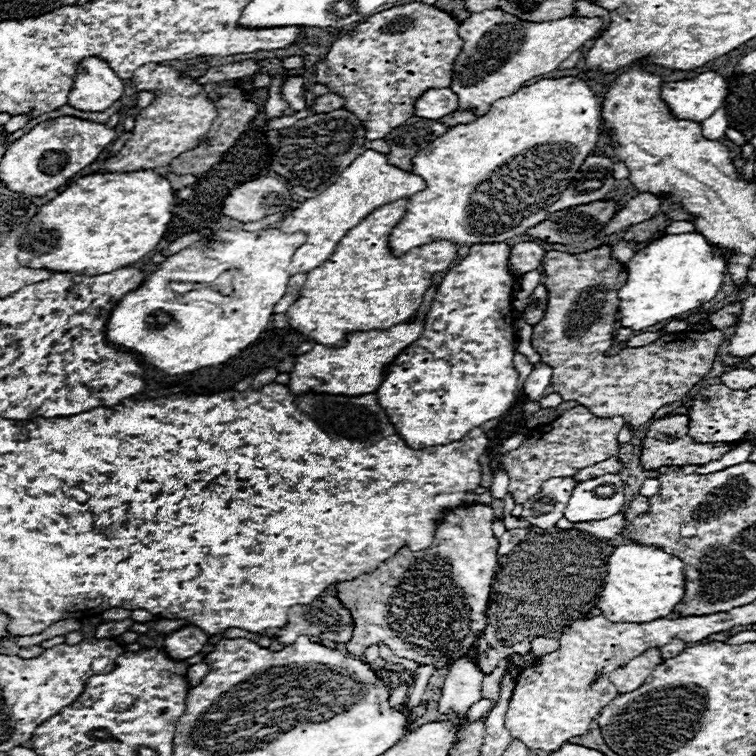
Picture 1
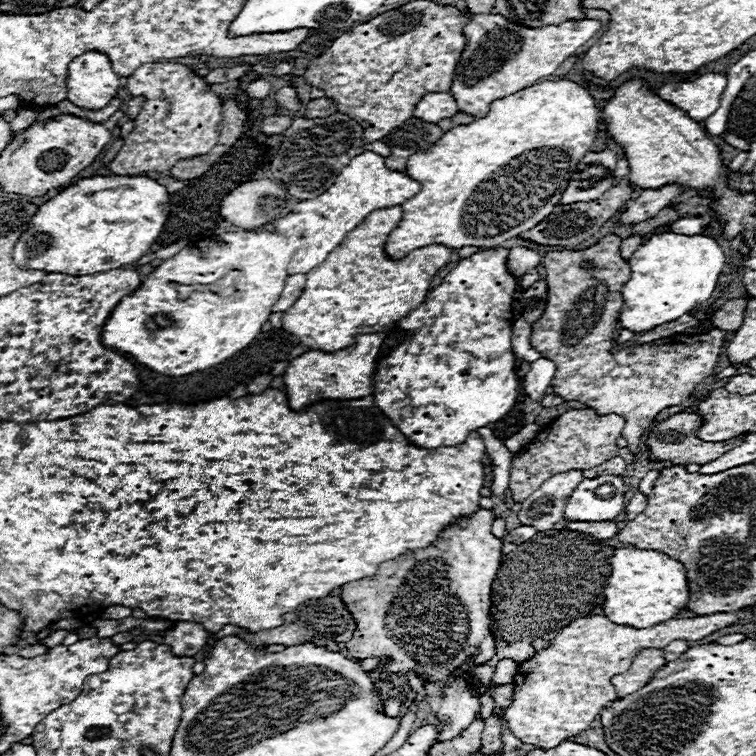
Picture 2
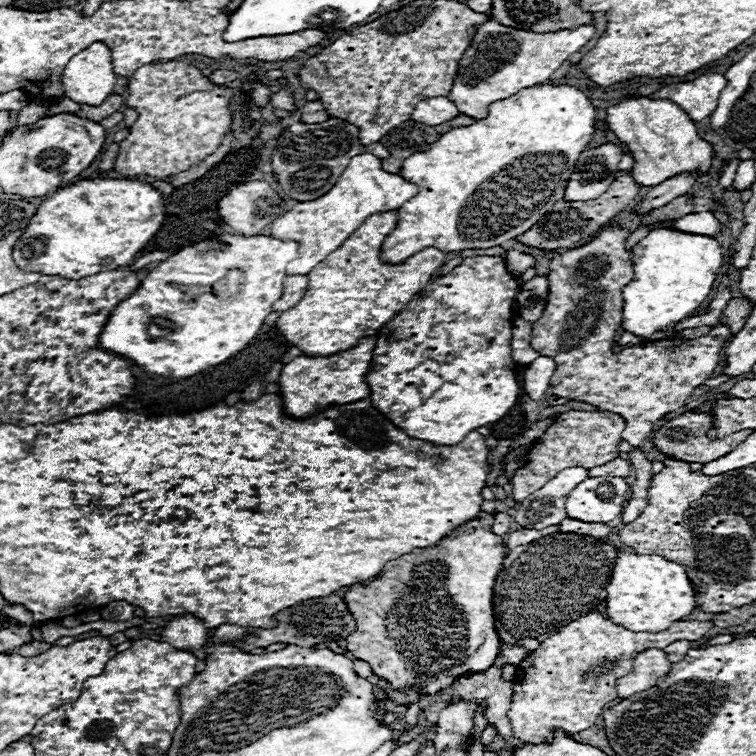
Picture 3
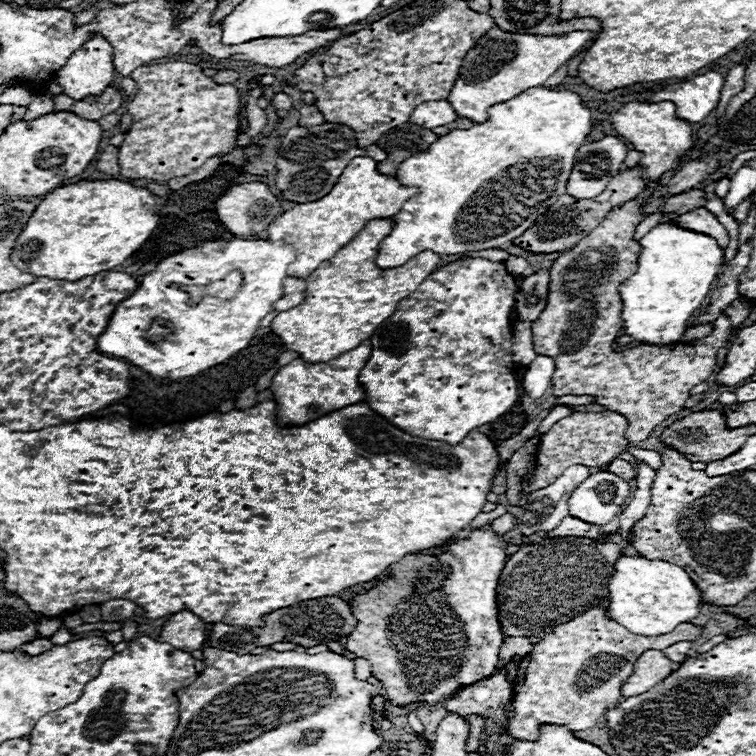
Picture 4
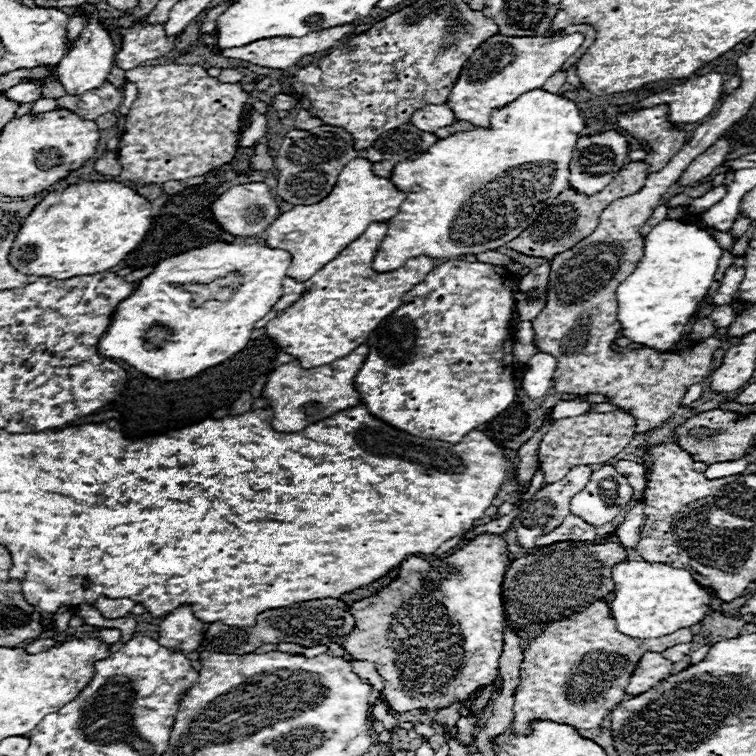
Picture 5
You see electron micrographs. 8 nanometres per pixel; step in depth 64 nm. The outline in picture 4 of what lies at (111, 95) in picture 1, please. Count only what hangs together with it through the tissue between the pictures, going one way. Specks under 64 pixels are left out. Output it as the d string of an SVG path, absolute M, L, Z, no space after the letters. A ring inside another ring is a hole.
M100 34L80 46L66 64L58 70L56 82L70 98L86 98L88 94L104 92L114 78L112 44Z

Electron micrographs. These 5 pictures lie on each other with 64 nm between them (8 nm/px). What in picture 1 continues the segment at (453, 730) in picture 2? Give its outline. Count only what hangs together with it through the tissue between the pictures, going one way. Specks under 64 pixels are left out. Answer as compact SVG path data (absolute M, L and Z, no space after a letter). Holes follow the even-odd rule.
M470 650L464 658L460 658L456 664L448 666L448 676L442 688L442 696L438 700L438 712L440 714L450 714L454 712L456 716L466 716L470 706L476 704L482 694L482 678L478 666L472 662L474 652Z

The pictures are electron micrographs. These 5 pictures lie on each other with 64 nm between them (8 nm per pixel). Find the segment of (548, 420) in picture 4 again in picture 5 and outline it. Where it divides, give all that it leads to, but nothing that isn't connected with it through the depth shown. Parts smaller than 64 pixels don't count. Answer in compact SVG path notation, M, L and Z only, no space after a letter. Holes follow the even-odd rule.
M576 396L572 400L560 400L554 410L552 410L552 420L560 420L560 418L574 418L574 416L582 416L592 412L592 406L586 396Z

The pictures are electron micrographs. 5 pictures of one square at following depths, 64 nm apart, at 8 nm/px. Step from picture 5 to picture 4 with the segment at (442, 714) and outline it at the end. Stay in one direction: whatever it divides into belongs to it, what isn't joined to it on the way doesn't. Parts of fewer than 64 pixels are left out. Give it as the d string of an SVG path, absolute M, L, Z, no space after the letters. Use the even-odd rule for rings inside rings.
M496 672L488 680L480 680L444 702L446 712L454 712L458 716L480 714L484 718L492 718L502 730L508 730L508 722L502 716L504 704L512 698L512 686L504 678L504 674Z

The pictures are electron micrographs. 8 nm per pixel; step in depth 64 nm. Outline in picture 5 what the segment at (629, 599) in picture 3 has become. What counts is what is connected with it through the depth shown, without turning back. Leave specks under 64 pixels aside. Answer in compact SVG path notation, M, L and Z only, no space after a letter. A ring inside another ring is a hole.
M624 560L614 566L612 580L616 584L614 600L610 602L612 618L616 620L616 628L632 638L660 638L680 628L700 624L712 604L708 590L704 590L688 570L666 564Z

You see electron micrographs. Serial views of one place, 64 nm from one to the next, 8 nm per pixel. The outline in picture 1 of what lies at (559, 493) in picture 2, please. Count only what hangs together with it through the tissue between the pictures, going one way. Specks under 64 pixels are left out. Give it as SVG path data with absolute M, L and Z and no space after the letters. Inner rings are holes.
M572 476L546 480L544 486L540 488L540 492L522 504L524 510L522 510L520 518L542 530L556 526L556 522L564 516L564 510L556 510L556 506L558 506L558 502L560 504L568 502L576 484L578 482Z

